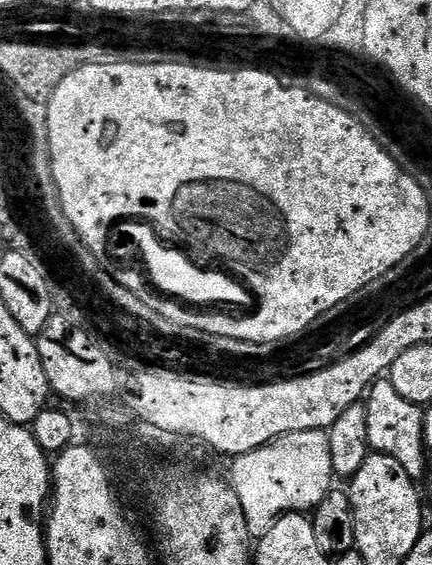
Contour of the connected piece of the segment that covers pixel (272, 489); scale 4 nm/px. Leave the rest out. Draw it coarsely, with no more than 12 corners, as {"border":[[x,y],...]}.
{"border":[[325,429],[230,462],[252,538],[313,511],[335,477]]}

